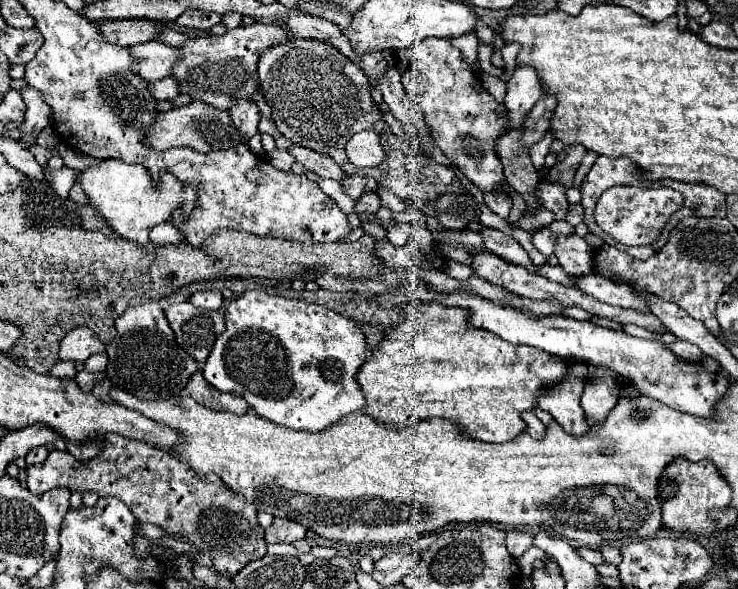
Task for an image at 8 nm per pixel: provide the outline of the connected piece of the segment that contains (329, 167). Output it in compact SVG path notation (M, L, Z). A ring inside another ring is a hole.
M292 145L288 151L294 153L294 157L296 157L298 163L302 163L306 169L318 173L318 175L324 177L324 179L334 179L334 181L342 183L344 177L346 177L346 175L342 173L342 169L340 169L328 155L316 153L316 151L312 151L312 149L304 149L304 147L300 147L300 145Z

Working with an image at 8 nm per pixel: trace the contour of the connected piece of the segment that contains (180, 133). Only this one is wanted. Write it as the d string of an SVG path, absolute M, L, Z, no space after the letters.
M192 101L190 105L184 107L176 107L170 111L162 111L154 123L154 127L150 129L150 133L146 135L146 143L152 145L154 149L170 149L170 147L192 147L196 151L216 151L216 149L230 149L234 145L242 143L242 133L238 133L238 129L234 129L232 121L230 121L230 111L214 111L210 109L210 105L206 105L204 101Z

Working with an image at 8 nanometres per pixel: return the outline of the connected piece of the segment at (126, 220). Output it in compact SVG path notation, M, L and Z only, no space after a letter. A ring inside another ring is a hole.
M102 159L96 165L84 169L78 175L78 183L84 189L88 203L96 209L98 217L114 229L114 233L126 241L136 243L140 249L144 249L146 255L156 255L156 245L150 245L148 231L170 219L170 213L182 205L182 211L188 215L196 201L196 189L184 187L178 183L178 179L170 173L162 173L160 183L156 185L146 167L142 165L130 165L120 159Z

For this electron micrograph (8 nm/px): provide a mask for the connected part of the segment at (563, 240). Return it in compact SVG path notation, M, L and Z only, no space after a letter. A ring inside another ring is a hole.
M578 235L558 237L554 255L560 261L560 267L570 275L586 275L592 271L592 247Z

